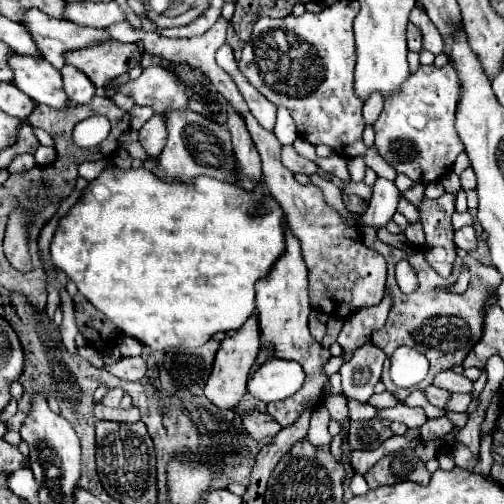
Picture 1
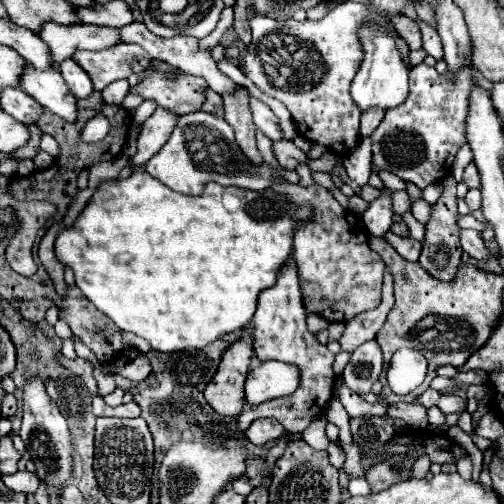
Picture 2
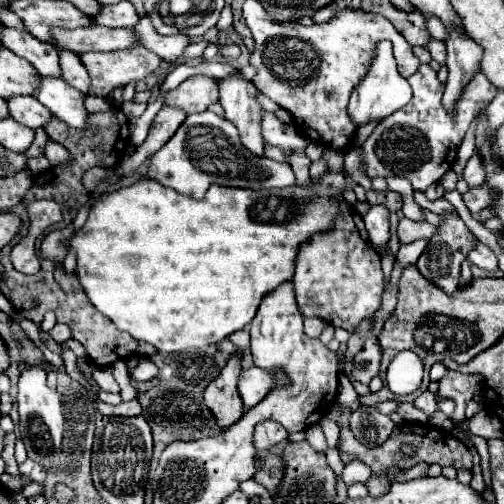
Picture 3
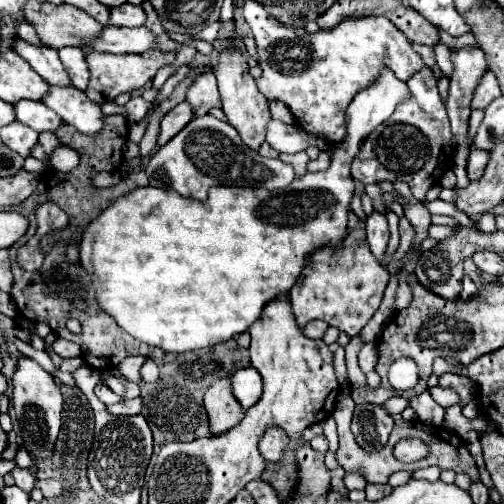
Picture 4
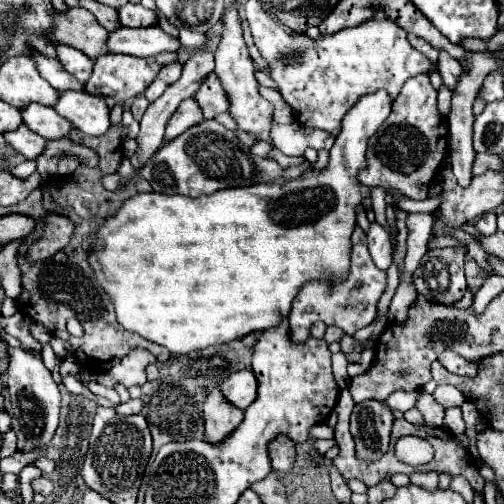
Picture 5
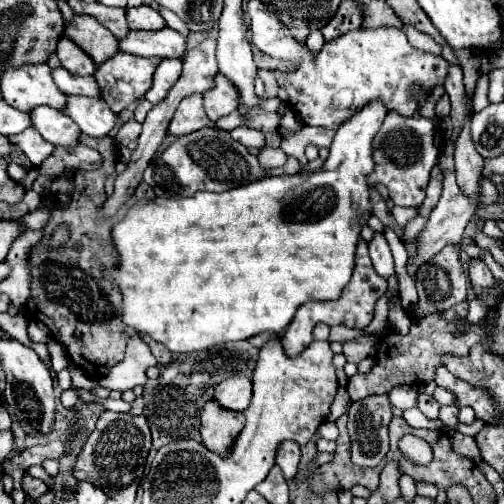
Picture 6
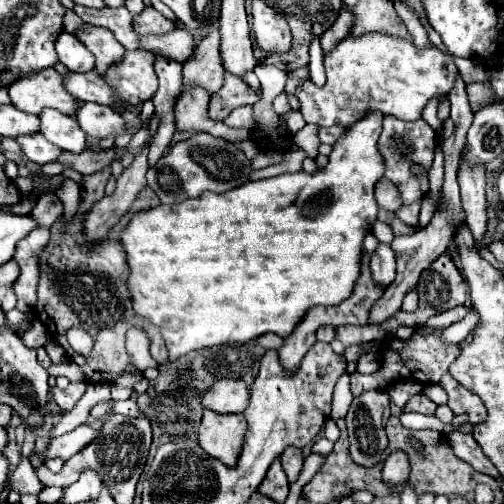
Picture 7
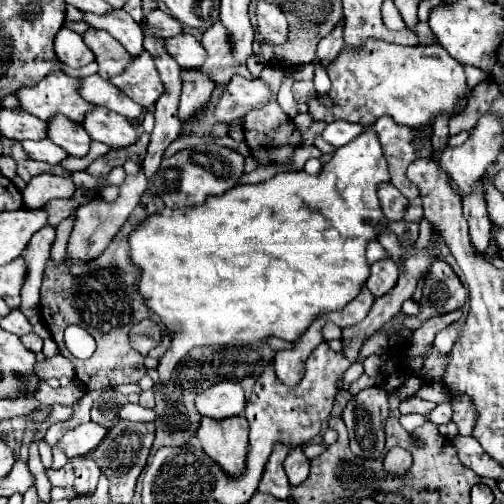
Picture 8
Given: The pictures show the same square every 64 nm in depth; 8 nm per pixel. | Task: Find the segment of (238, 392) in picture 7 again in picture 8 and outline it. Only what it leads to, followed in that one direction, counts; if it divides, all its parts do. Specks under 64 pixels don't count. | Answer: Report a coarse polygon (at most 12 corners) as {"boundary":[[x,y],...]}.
{"boundary":[[222,380],[198,394],[198,412],[216,420],[242,414],[240,382]]}

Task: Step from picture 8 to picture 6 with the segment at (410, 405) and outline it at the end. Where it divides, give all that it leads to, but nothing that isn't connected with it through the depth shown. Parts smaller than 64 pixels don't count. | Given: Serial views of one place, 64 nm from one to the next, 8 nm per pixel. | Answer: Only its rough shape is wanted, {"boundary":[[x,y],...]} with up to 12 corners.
{"boundary":[[428,394],[418,396],[418,404],[426,418],[438,420],[440,404]]}

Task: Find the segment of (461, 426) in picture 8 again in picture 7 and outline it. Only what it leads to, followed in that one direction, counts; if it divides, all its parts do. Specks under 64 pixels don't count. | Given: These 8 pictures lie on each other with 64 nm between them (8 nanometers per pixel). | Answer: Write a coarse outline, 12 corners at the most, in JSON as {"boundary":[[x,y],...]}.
{"boundary":[[448,372],[440,386],[454,414],[470,414],[472,424],[486,420],[484,402]]}

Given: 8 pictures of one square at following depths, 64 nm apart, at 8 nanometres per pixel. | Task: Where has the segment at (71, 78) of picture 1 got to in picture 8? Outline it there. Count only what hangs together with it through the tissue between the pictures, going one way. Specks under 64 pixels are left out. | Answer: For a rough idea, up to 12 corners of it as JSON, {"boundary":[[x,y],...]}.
{"boundary":[[68,28],[56,34],[54,50],[72,68],[94,62],[82,36]]}

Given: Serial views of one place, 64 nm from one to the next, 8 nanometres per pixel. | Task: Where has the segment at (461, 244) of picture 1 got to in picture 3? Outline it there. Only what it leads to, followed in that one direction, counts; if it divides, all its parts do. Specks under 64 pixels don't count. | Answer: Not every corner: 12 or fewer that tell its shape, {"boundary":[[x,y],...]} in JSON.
{"boundary":[[476,240],[468,260],[480,268],[496,270],[494,252]]}

